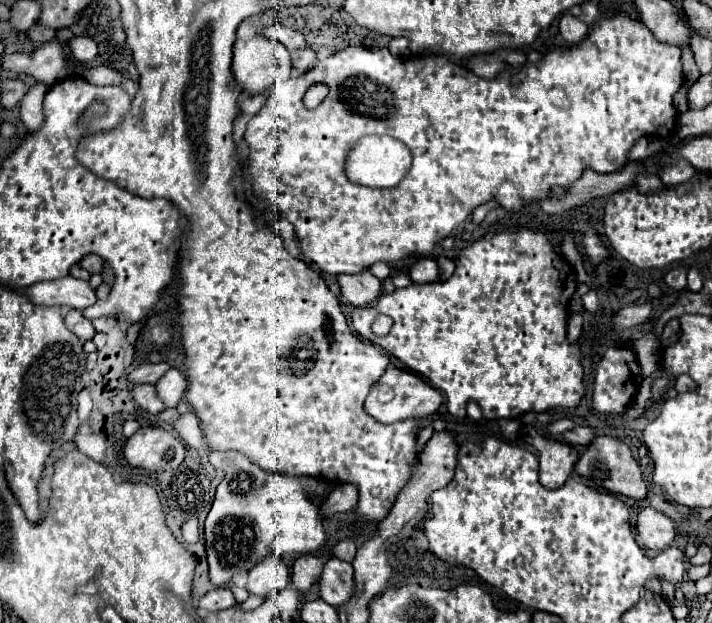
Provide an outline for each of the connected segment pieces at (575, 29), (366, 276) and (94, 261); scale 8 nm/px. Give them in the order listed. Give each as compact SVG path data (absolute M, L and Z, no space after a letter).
M563 15L559 21L559 33L567 43L579 43L587 35L587 25L573 15Z
M369 269L365 273L341 275L337 281L341 285L341 297L355 307L365 307L381 295L381 281Z
M87 255L79 265L89 273L103 273L103 259L97 255Z

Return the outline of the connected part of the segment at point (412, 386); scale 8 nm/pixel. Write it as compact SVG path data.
M389 365L385 369L385 373L379 377L377 385L371 389L371 393L365 401L365 411L379 423L395 423L395 421L403 421L403 419L429 417L439 409L441 401L443 401L441 393L437 389L429 387L429 383L419 379L415 373Z

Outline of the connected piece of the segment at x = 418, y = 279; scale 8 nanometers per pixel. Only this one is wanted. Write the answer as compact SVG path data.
M419 259L411 271L409 271L409 277L413 283L431 283L431 281L437 281L439 279L439 269L437 269L437 263L433 259Z

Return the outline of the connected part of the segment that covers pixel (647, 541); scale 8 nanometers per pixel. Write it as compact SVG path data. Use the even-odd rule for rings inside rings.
M645 507L637 517L637 533L641 549L661 551L669 547L675 539L675 527L669 517L655 511L653 507Z

